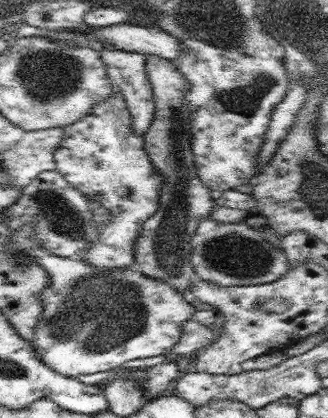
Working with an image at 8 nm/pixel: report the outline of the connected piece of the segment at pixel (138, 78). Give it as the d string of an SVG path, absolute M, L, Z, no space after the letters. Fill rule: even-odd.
M101 44L97 51L106 65L107 75L110 82L112 82L112 86L124 95L124 100L132 115L133 131L136 134L143 135L150 128L156 112L156 101L145 67L145 55L139 52L120 50L115 46L111 46L111 44Z

